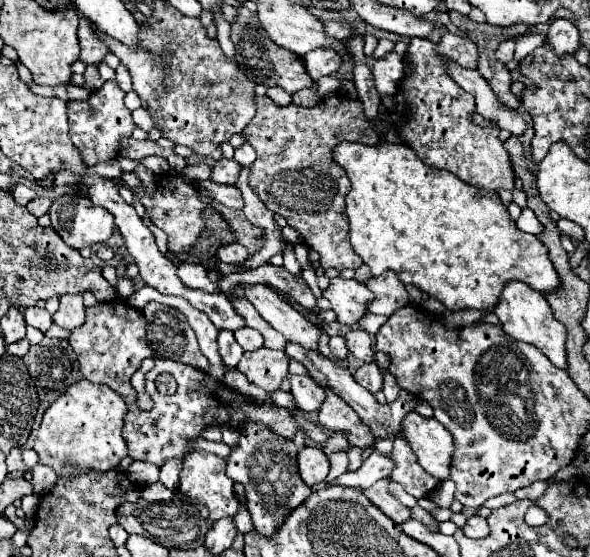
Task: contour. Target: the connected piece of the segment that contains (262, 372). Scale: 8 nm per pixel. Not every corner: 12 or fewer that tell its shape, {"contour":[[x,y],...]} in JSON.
{"contour":[[285,351],[243,353],[249,383],[273,393],[287,377]]}

